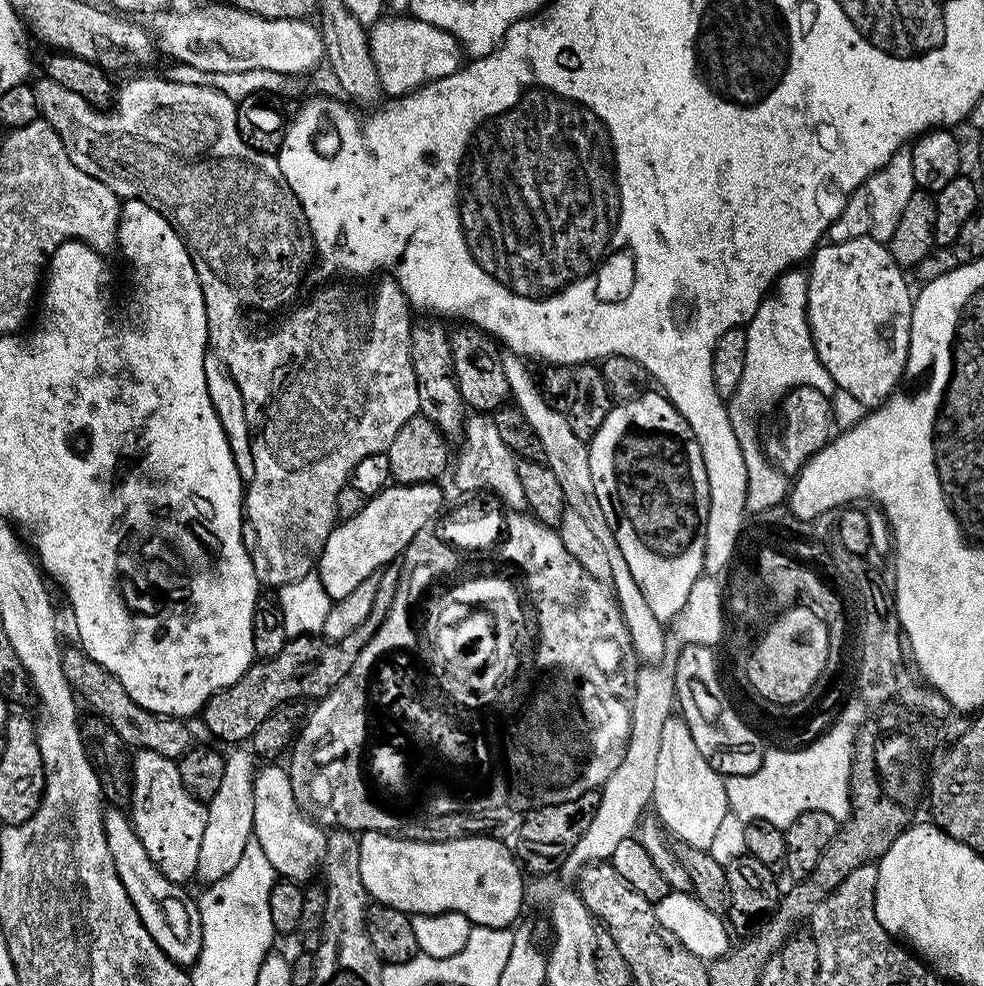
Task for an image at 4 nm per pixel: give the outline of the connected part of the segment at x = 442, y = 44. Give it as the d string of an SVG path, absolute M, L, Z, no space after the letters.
M388 14L371 25L368 50L374 60L374 70L378 70L380 91L388 98L407 96L432 80L454 74L462 66L461 46L450 33L404 14Z

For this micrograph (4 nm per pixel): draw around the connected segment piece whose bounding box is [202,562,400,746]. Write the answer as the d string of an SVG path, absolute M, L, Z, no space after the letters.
M393 562L384 565L379 573L378 591L374 598L374 606L370 614L358 627L346 638L329 642L315 635L297 636L289 639L288 645L273 660L253 663L238 682L234 682L229 688L223 688L221 692L215 692L204 703L202 717L208 732L217 736L220 740L232 744L228 746L240 746L243 742L251 741L254 730L264 721L266 714L270 714L279 704L299 701L300 696L315 696L321 698L341 682L358 658L358 654L374 638L374 634L382 626L386 614L390 614L390 606L394 602L394 594L398 592L400 581L399 563Z

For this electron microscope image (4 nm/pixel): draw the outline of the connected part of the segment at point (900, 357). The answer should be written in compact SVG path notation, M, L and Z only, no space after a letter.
M866 235L862 238L850 238L850 242L838 242L837 244L833 244L831 242L821 243L819 247L817 247L816 251L812 253L810 257L810 263L807 265L806 271L808 274L808 325L810 326L812 341L814 342L814 346L816 347L818 358L822 362L822 366L826 366L826 370L830 370L830 378L834 378L837 389L839 389L841 393L844 391L846 395L853 396L853 398L856 399L857 402L860 404L872 404L868 406L879 406L883 404L884 401L887 400L888 397L896 391L901 381L903 381L904 367L906 366L906 362L908 361L908 347L910 346L910 330L912 329L912 306L914 303L914 292L913 289L908 289L908 280L906 277L904 277L907 276L905 269L901 268L899 264L896 264L894 262L894 258L890 254L890 250L888 249L887 244L879 244L875 238Z

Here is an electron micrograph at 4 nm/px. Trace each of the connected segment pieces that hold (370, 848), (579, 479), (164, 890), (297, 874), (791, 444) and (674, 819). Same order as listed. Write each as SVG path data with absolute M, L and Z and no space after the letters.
M365 832L360 836L362 854L362 882L375 903L389 904L409 914L457 912L477 928L512 928L521 919L520 911L526 903L526 876L505 841L490 836L471 836L450 842L418 842L402 840L399 835L386 832Z
M506 350L501 353L500 361L505 371L509 395L515 407L519 409L523 417L530 423L531 429L534 430L535 436L543 448L543 461L548 468L554 471L555 478L563 488L565 505L569 511L581 515L585 523L588 523L588 527L593 531L593 535L600 540L608 555L611 574L609 583L616 597L620 613L623 614L632 650L641 656L641 661L660 660L668 646L665 625L663 621L656 618L646 601L646 596L640 590L638 582L634 580L630 566L627 565L626 558L623 557L622 550L619 549L618 540L615 538L613 530L610 529L606 514L603 513L602 506L599 505L598 496L594 494L594 480L591 477L587 443L574 434L568 416L561 409L560 411L556 410L557 407L549 402L535 375L532 376L527 366L529 363L523 357Z
M115 806L104 809L104 829L106 830L106 846L110 846L110 858L114 858L114 870L118 870L118 878L122 878L122 886L126 886L126 894L130 894L130 902L134 902L134 910L138 910L138 918L142 918L142 926L150 930L150 938L158 942L162 954L175 964L191 966L196 963L202 950L202 922L200 906L184 893L179 884L170 882L156 863L146 854L146 846L132 829L132 822L127 811Z
M268 762L257 771L254 778L254 826L252 835L262 846L266 859L277 877L295 880L304 886L312 875L321 871L326 858L328 832L319 823L311 824L309 817L300 809L294 798L294 786L290 782L287 767Z
M807 386L803 388L793 388L784 399L780 401L775 409L774 417L776 421L772 424L772 433L768 440L763 441L762 447L764 455L771 460L772 465L792 478L799 472L804 463L818 450L822 450L832 439L834 429L832 429L832 404L829 393L819 392Z
M671 714L663 723L651 807L660 823L679 843L705 850L713 847L711 844L724 819L730 816L724 777L702 758L702 754L698 754L688 723L676 714Z

